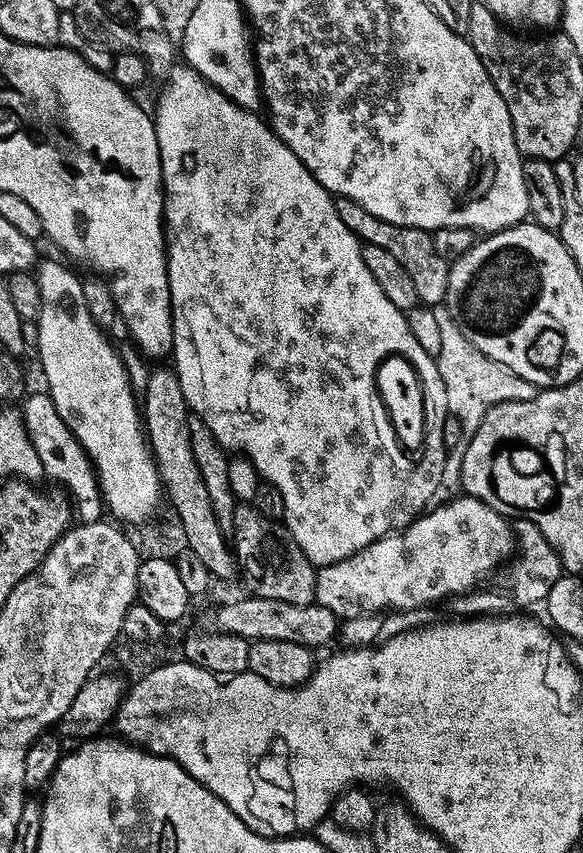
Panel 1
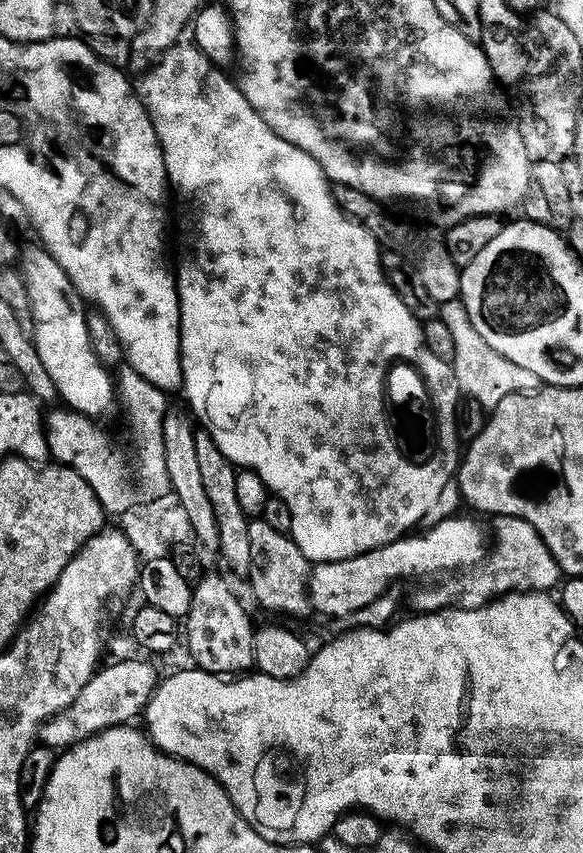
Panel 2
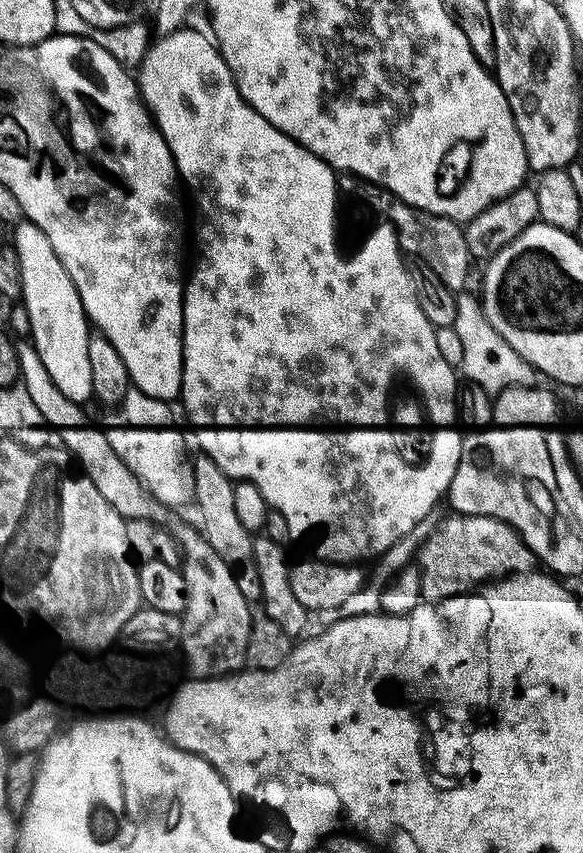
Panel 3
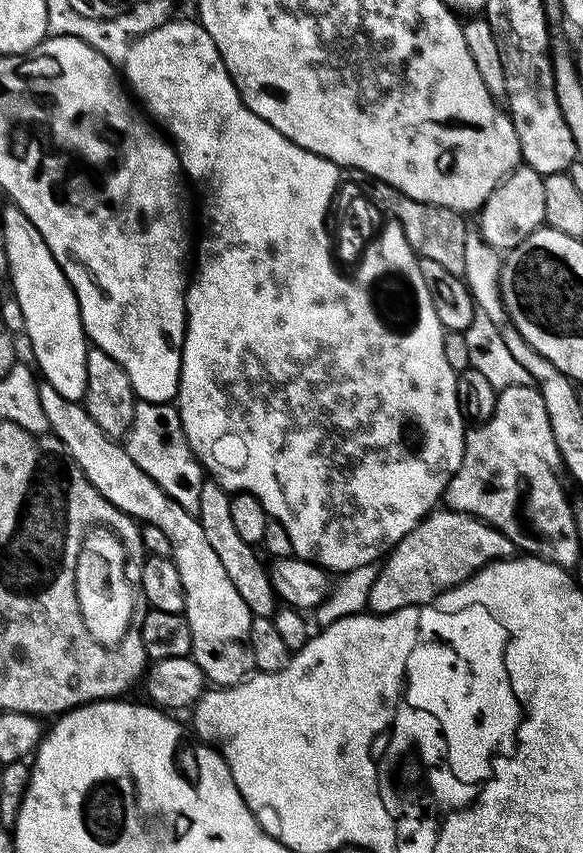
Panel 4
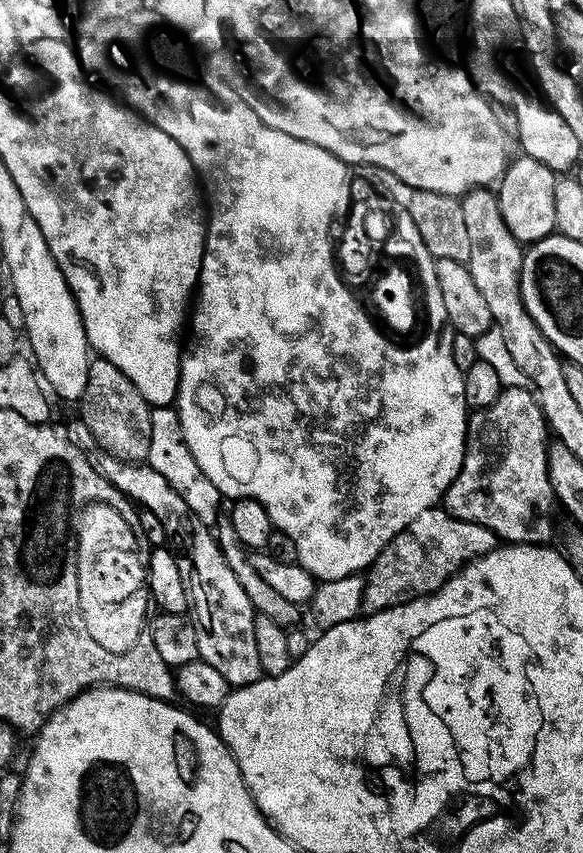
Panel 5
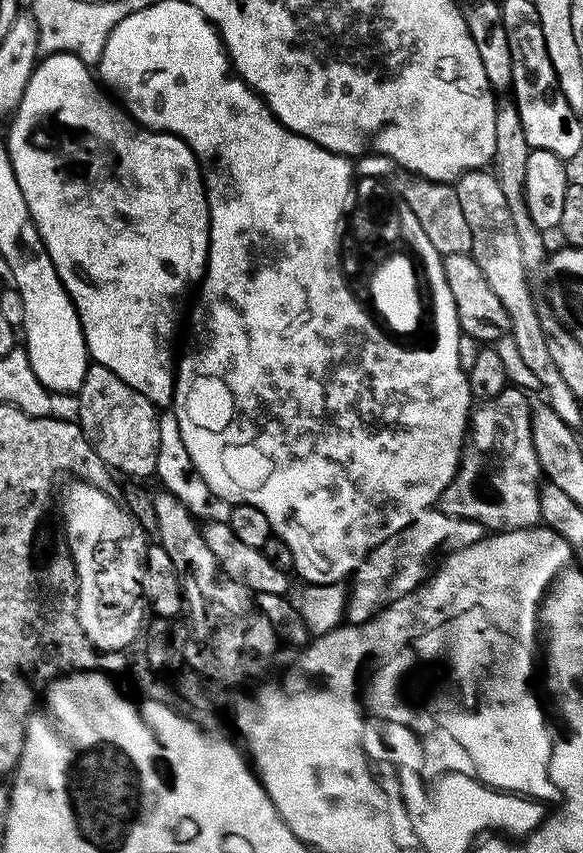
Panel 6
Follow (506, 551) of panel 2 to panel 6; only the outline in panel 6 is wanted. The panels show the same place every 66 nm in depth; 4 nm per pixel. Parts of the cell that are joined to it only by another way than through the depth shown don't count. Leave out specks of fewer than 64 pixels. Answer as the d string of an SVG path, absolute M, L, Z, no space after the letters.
M439 510L418 514L410 526L386 538L352 573L344 610L347 623L364 624L373 620L382 609L416 591L452 552L484 539L485 535L486 529L478 522L461 516L447 516Z

